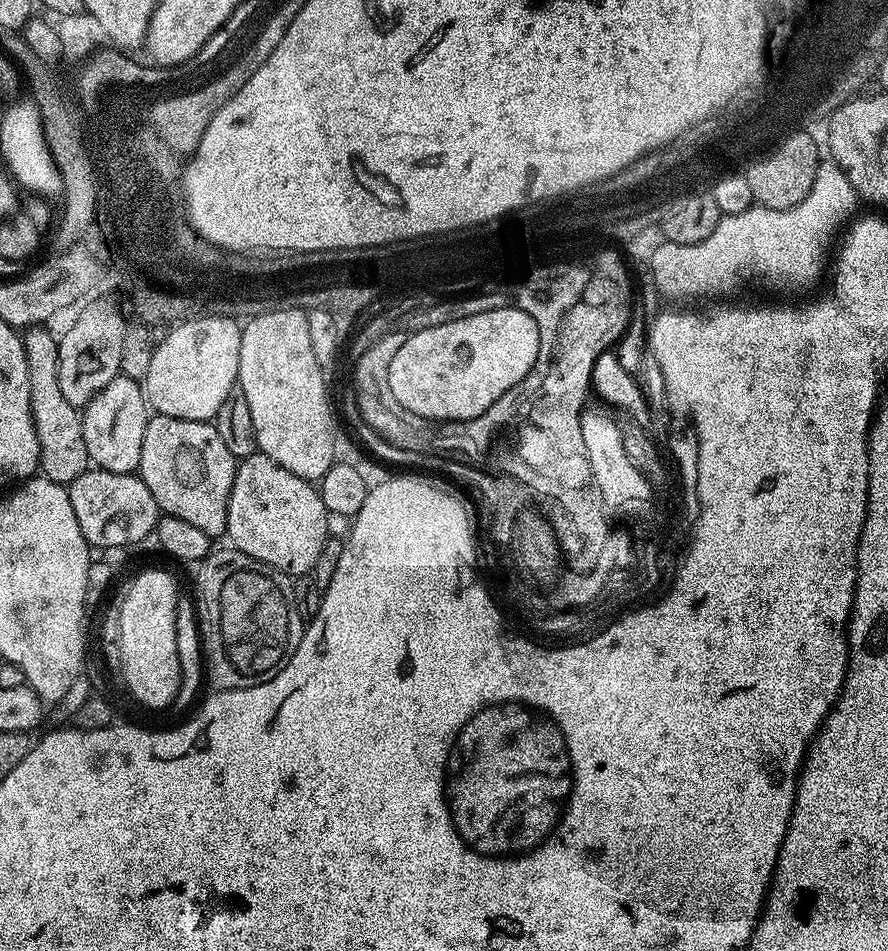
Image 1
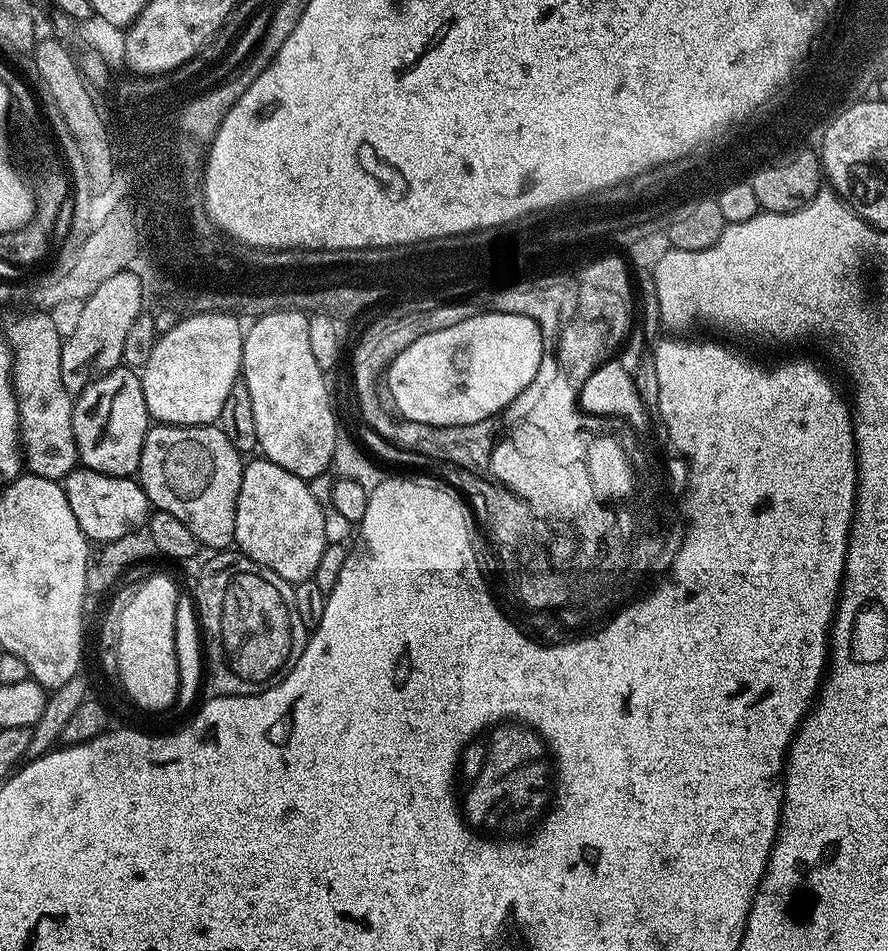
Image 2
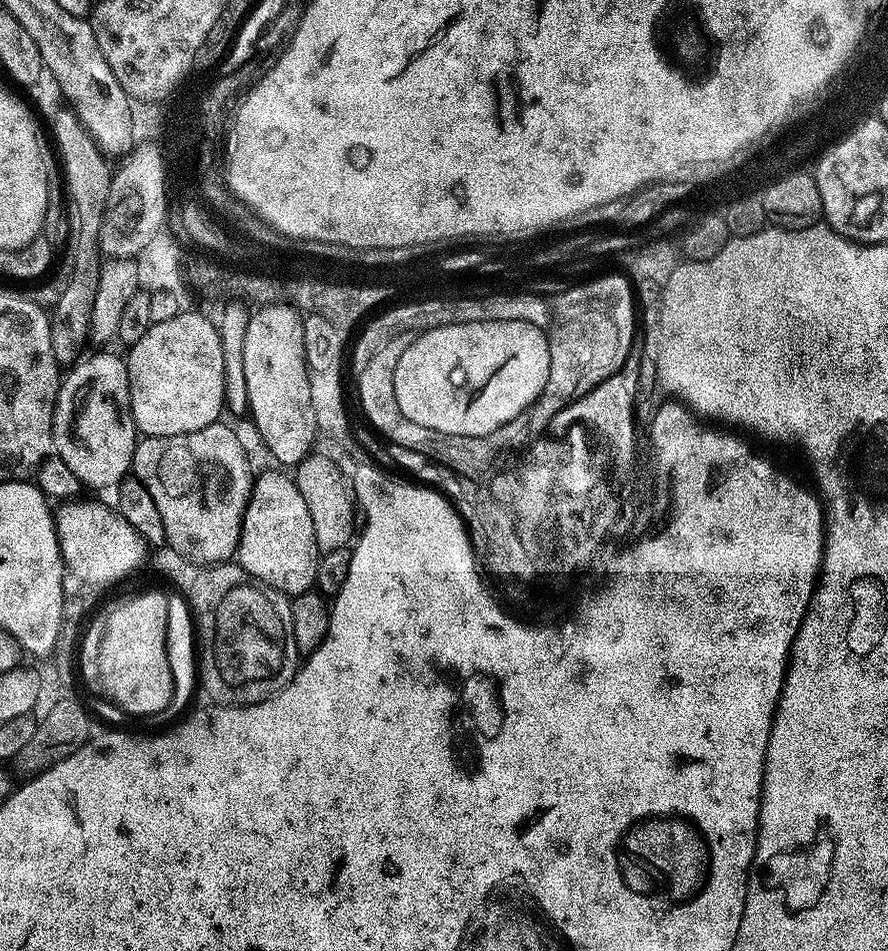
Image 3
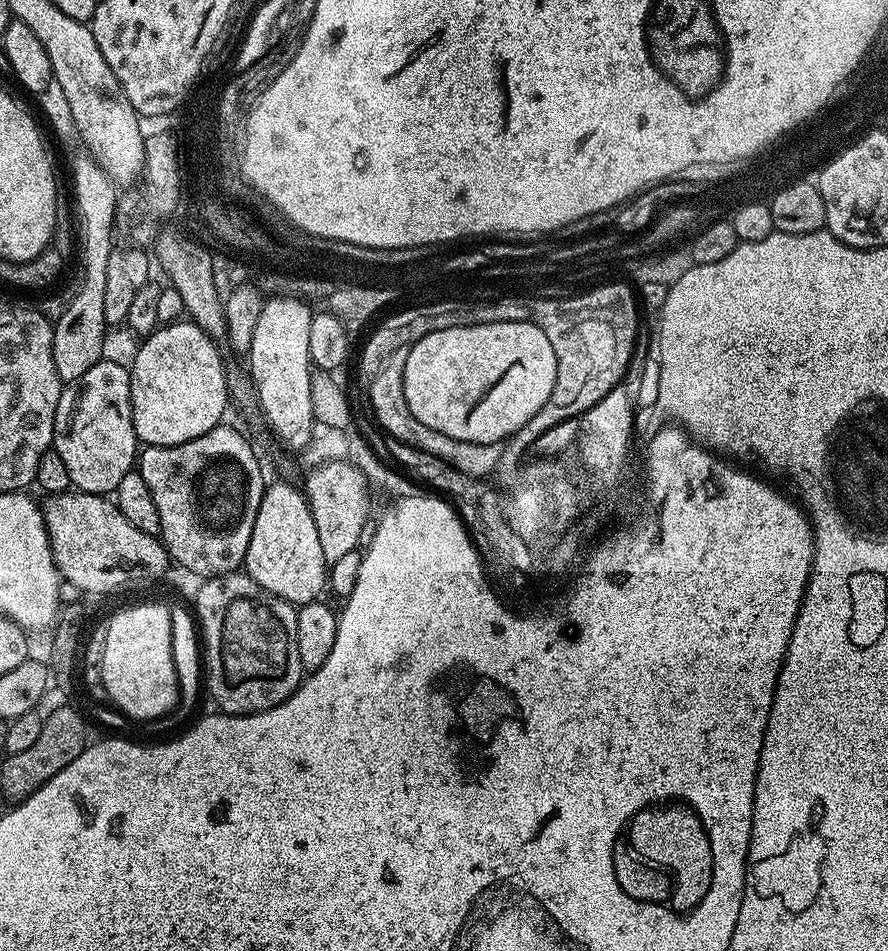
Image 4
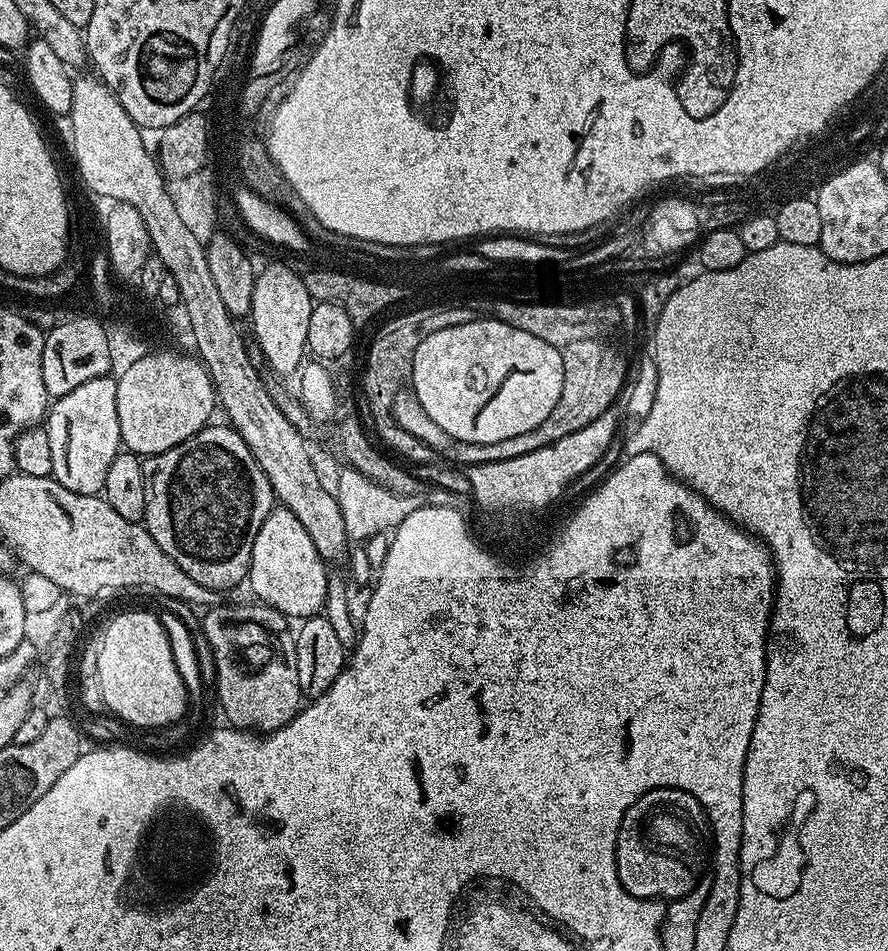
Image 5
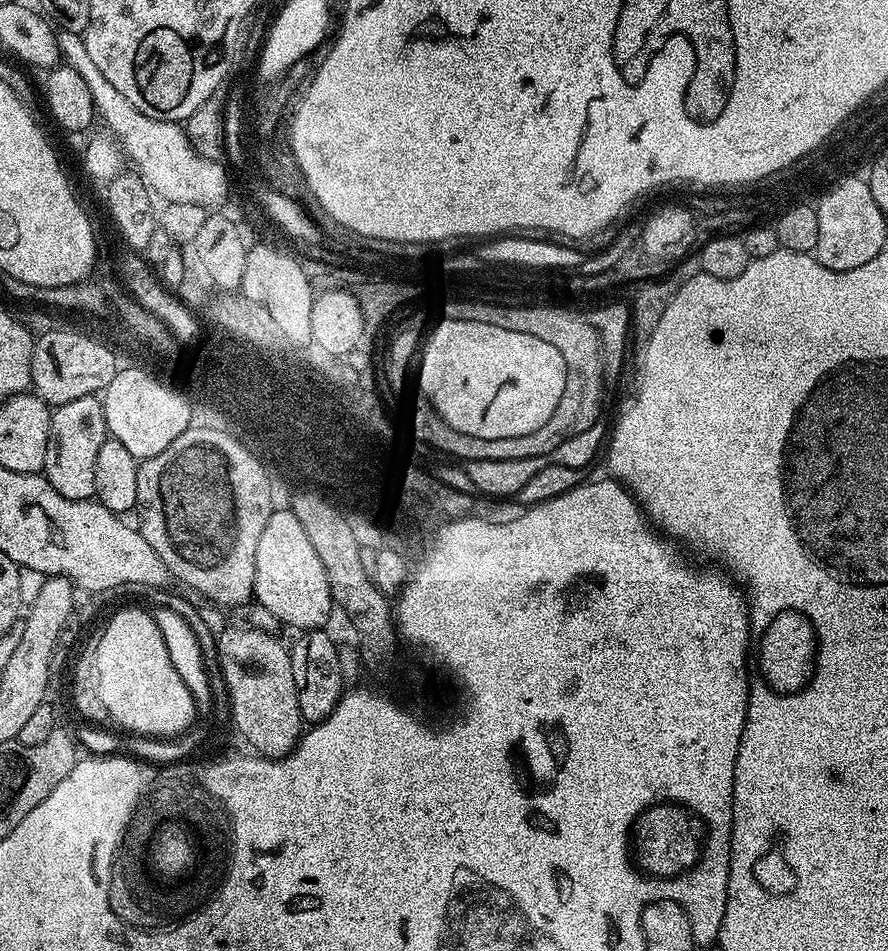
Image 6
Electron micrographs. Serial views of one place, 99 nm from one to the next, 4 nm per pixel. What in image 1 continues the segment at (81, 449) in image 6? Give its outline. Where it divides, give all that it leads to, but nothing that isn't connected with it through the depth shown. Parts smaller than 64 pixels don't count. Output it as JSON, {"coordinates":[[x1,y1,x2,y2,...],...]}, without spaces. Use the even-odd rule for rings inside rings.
{"coordinates":[[123,374,112,379,100,395,83,409,84,437,91,463,101,472,135,473,142,458,142,438,150,419,145,393,137,381]]}

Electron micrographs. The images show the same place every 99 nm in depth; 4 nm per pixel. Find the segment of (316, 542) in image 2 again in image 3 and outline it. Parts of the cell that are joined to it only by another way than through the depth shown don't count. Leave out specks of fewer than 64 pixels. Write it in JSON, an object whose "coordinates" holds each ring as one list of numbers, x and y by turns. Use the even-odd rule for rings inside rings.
{"coordinates":[[287,471,264,472,255,477,252,497,244,511,240,545,235,559,250,575,291,598,313,591,322,553,315,541,314,525,295,479]]}

